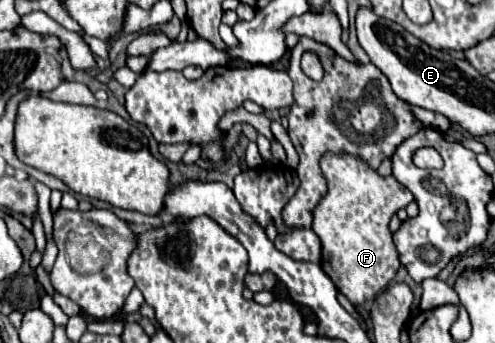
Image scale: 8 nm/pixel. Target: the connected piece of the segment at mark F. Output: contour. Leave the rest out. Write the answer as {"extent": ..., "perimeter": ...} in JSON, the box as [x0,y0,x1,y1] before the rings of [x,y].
{"extent":[312,153,414,305],"perimeter":[[[326,153],[320,167],[328,181],[328,195],[314,209],[312,231],[322,241],[322,269],[340,293],[354,305],[362,305],[382,293],[400,267],[388,223],[414,197],[394,177],[380,177],[354,155]]]}

